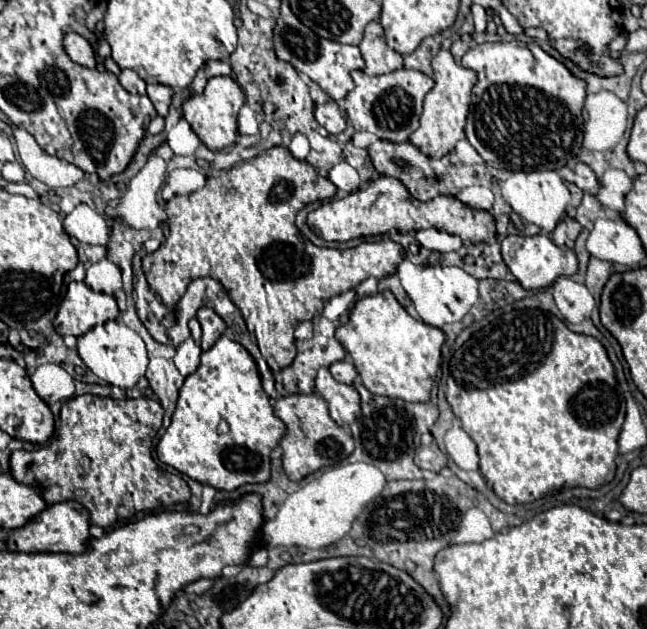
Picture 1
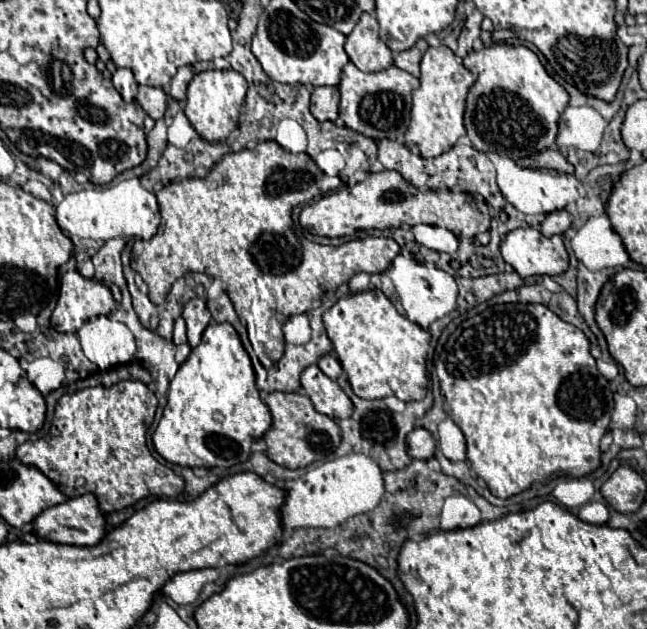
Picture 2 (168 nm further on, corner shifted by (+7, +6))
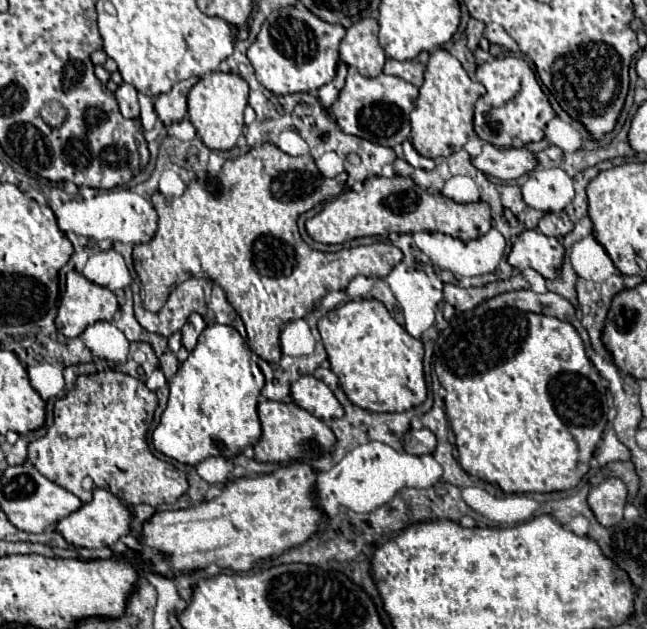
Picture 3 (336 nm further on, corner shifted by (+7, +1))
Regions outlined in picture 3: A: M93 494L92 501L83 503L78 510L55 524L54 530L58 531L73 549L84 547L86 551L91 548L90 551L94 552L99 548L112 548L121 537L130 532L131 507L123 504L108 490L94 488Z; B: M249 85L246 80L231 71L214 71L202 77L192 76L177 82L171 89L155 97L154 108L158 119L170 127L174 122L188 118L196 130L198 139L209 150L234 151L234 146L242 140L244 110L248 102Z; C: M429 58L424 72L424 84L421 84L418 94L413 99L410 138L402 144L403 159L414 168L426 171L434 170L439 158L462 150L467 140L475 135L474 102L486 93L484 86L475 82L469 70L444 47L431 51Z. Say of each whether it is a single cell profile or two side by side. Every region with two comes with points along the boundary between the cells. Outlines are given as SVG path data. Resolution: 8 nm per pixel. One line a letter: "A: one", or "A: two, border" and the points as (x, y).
A: one
B: two, border (199, 77), (191, 86), (186, 96), (186, 114), (188, 117)
C: two, border (409, 140), (421, 155), (435, 160)

